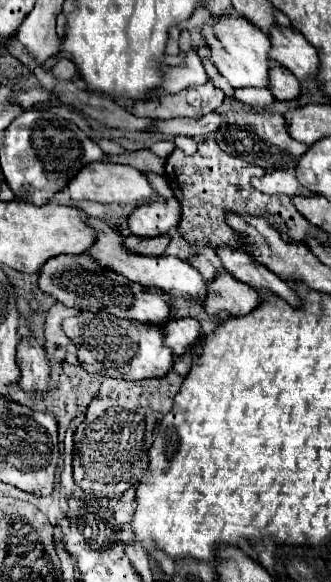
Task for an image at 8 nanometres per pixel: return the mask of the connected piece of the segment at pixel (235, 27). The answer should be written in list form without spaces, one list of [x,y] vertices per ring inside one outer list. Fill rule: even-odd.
[[[221,16],[213,26],[205,26],[203,34],[211,50],[211,62],[227,78],[233,88],[267,88],[269,90],[269,38],[241,16]]]

